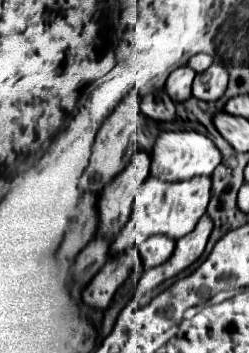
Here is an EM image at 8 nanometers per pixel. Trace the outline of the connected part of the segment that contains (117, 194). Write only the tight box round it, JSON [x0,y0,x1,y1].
[98,150,150,236]

